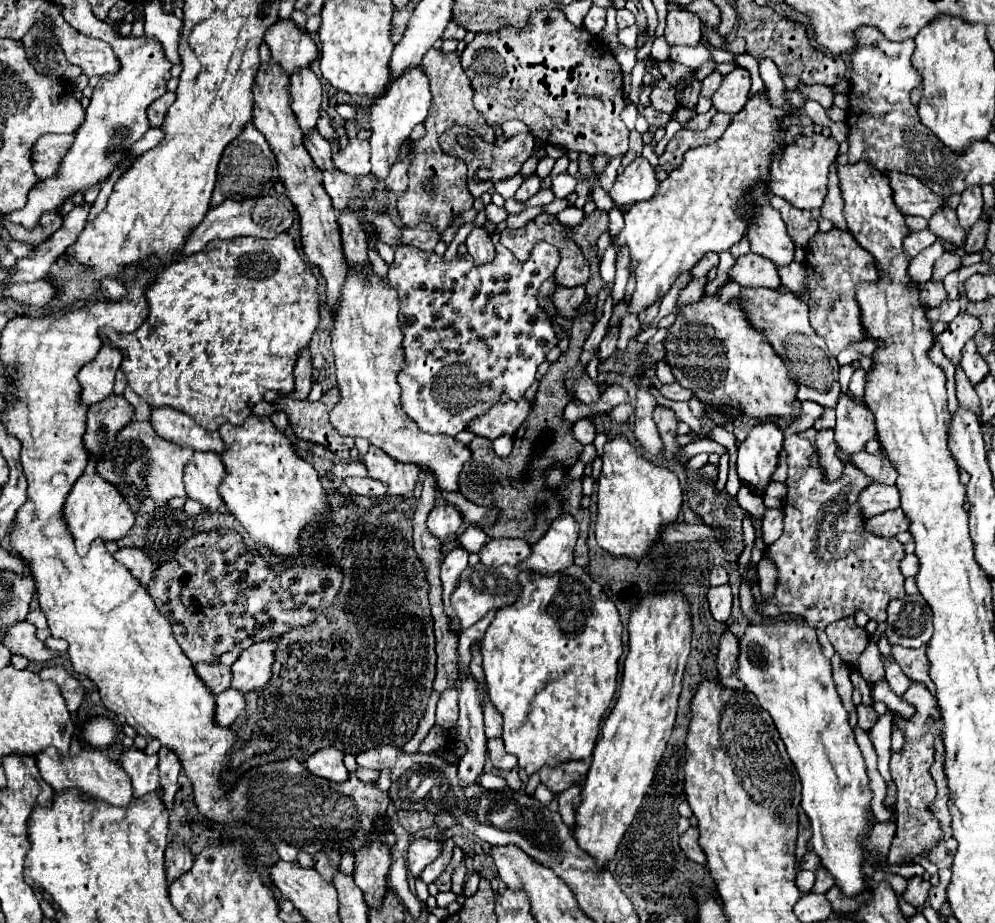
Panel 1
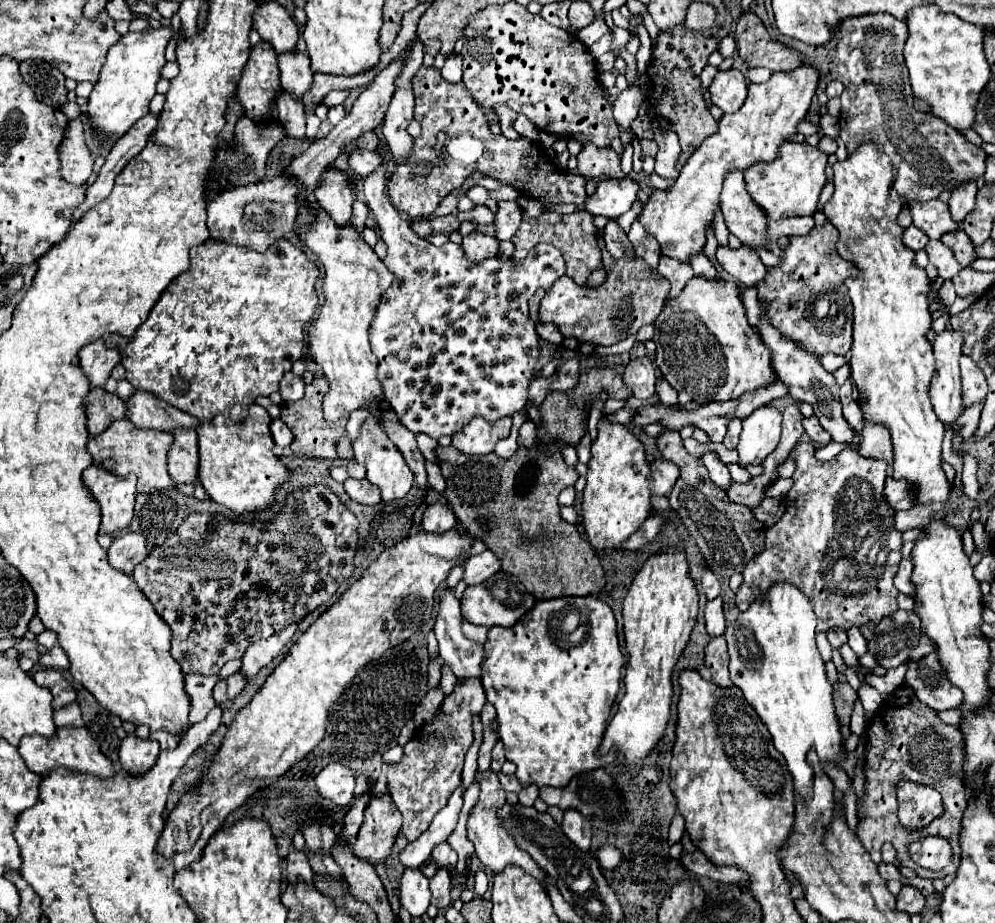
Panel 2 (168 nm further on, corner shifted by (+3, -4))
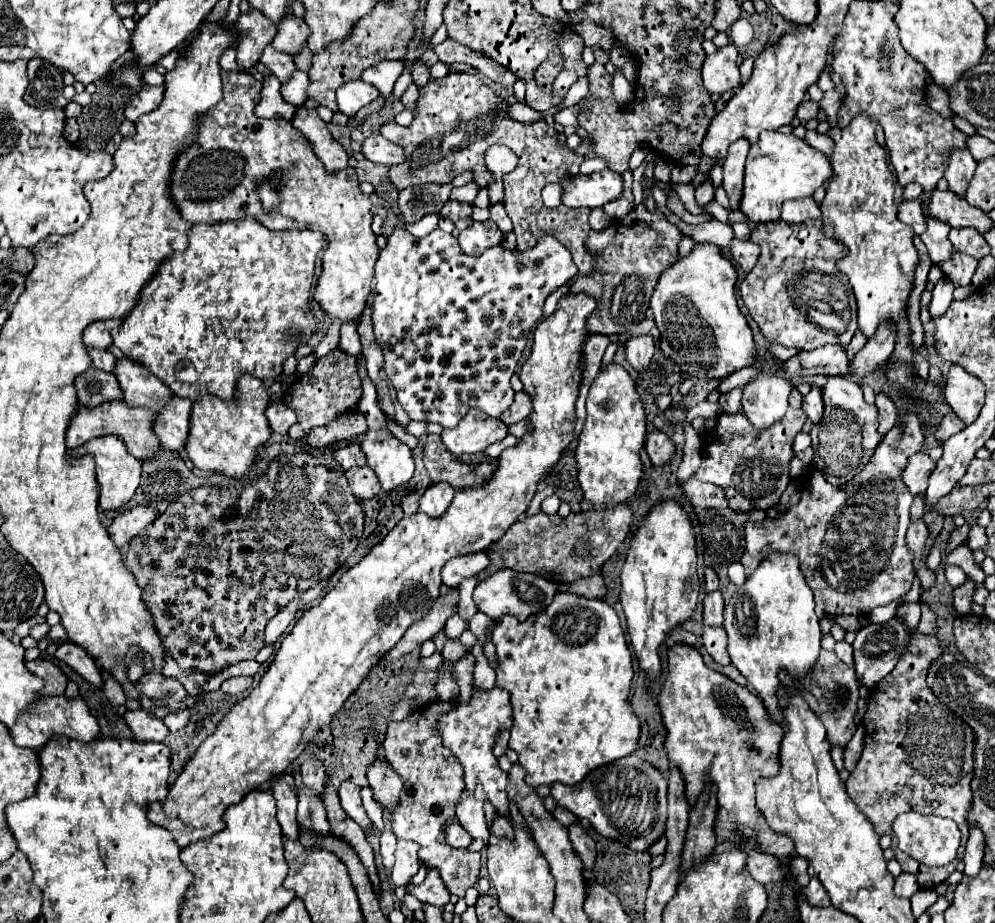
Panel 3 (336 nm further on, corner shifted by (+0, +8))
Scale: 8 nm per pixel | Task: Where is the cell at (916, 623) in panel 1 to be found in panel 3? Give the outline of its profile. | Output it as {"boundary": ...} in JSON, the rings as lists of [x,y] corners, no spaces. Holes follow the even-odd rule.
{"boundary":[[[889,620],[887,624],[869,624],[861,630],[857,630],[853,646],[853,658],[855,658],[855,676],[863,682],[863,686],[873,688],[883,676],[887,676],[895,664],[897,656],[905,652],[905,644],[909,642],[909,632],[899,620]]]}

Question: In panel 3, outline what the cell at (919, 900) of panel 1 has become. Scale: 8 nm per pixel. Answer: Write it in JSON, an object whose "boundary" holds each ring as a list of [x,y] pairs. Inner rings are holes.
{"boundary":[[[903,872],[899,878],[895,878],[895,894],[901,898],[911,898],[919,890],[917,878],[913,874]]]}

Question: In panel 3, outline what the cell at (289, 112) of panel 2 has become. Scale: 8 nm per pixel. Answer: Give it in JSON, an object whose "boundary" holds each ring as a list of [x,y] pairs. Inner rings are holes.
{"boundary":[[[271,44],[263,48],[263,54],[261,54],[261,62],[265,64],[265,68],[269,72],[273,72],[281,82],[287,82],[295,70],[295,64],[293,64],[293,58],[285,52],[277,52]]]}

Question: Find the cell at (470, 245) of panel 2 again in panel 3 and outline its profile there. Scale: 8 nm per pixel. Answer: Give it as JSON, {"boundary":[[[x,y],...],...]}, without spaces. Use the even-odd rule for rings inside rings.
{"boundary":[[[493,220],[485,222],[471,222],[461,234],[459,234],[459,246],[469,256],[481,256],[487,248],[499,246],[503,240],[501,230],[493,224]]]}

